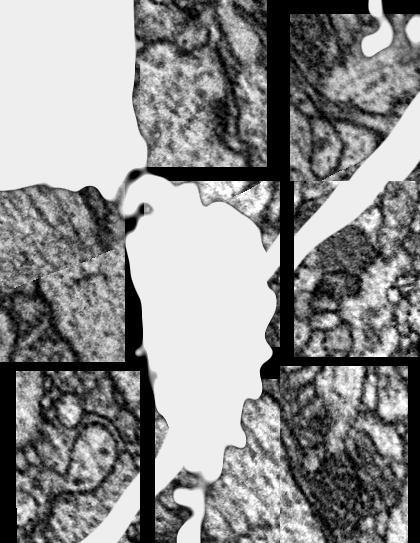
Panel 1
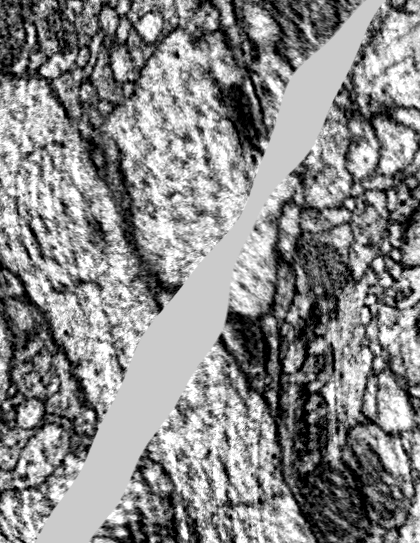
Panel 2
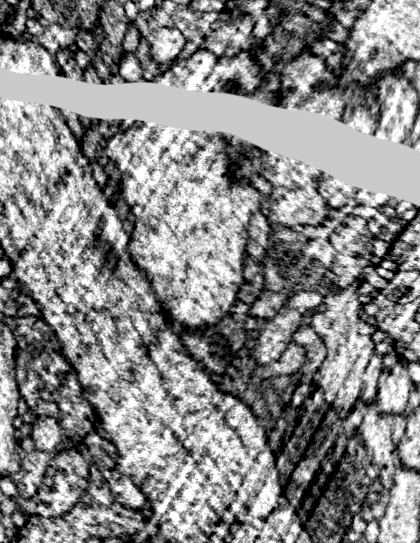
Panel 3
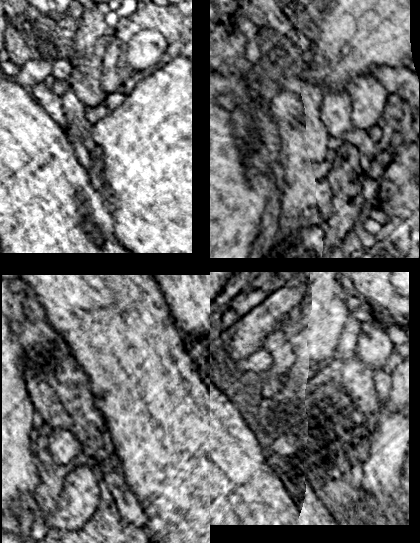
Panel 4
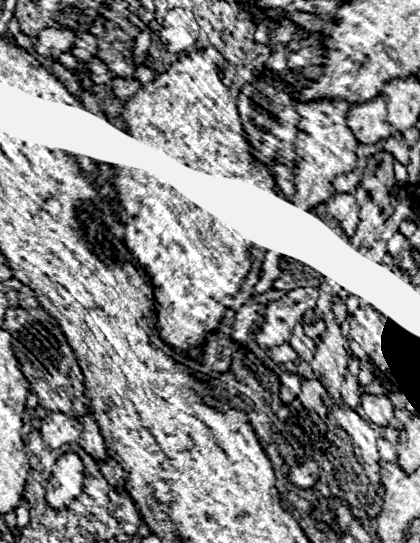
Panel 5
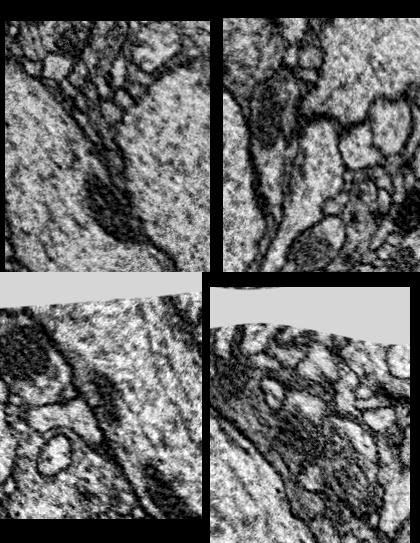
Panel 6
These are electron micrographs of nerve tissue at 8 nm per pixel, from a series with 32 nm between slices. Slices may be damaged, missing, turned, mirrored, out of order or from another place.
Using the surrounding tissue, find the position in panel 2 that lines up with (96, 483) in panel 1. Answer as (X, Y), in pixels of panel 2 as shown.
(42, 478)

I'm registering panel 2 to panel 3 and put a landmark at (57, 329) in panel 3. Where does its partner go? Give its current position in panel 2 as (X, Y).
(46, 309)

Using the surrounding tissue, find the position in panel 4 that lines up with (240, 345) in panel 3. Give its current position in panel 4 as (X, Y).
(217, 336)

